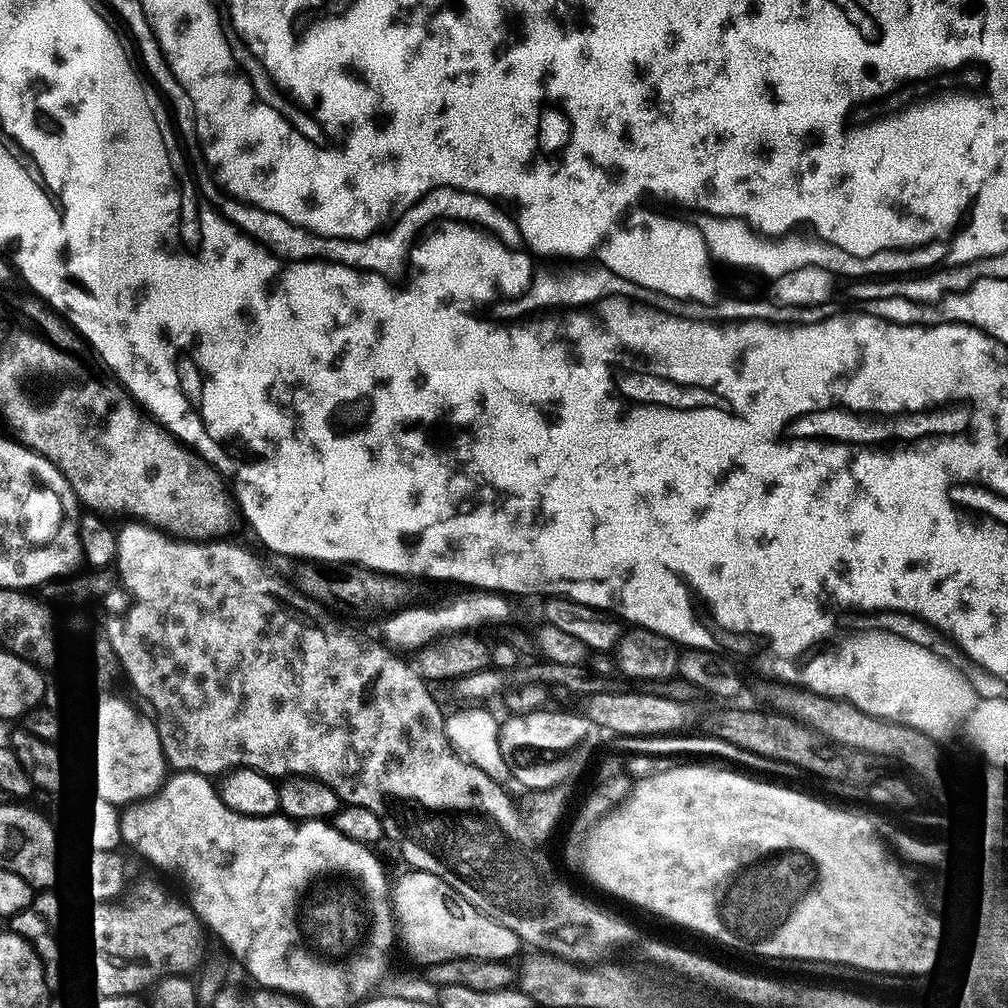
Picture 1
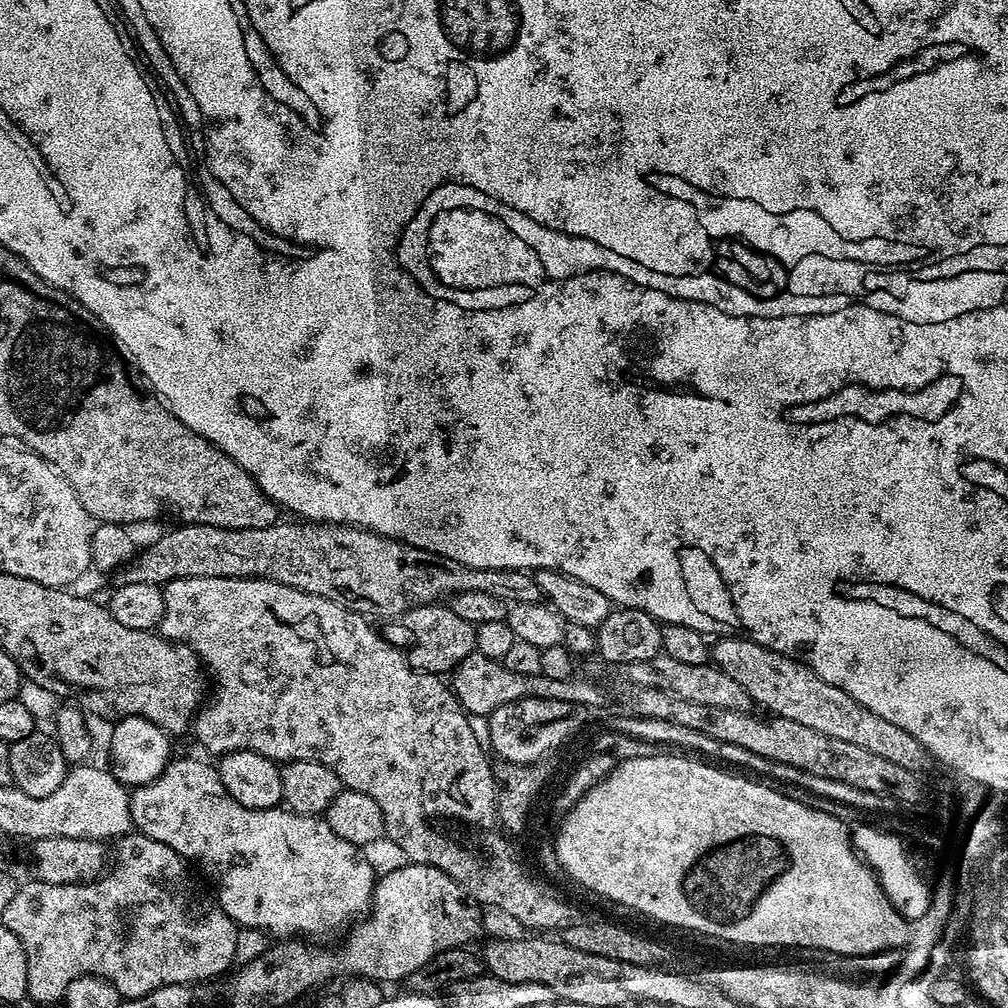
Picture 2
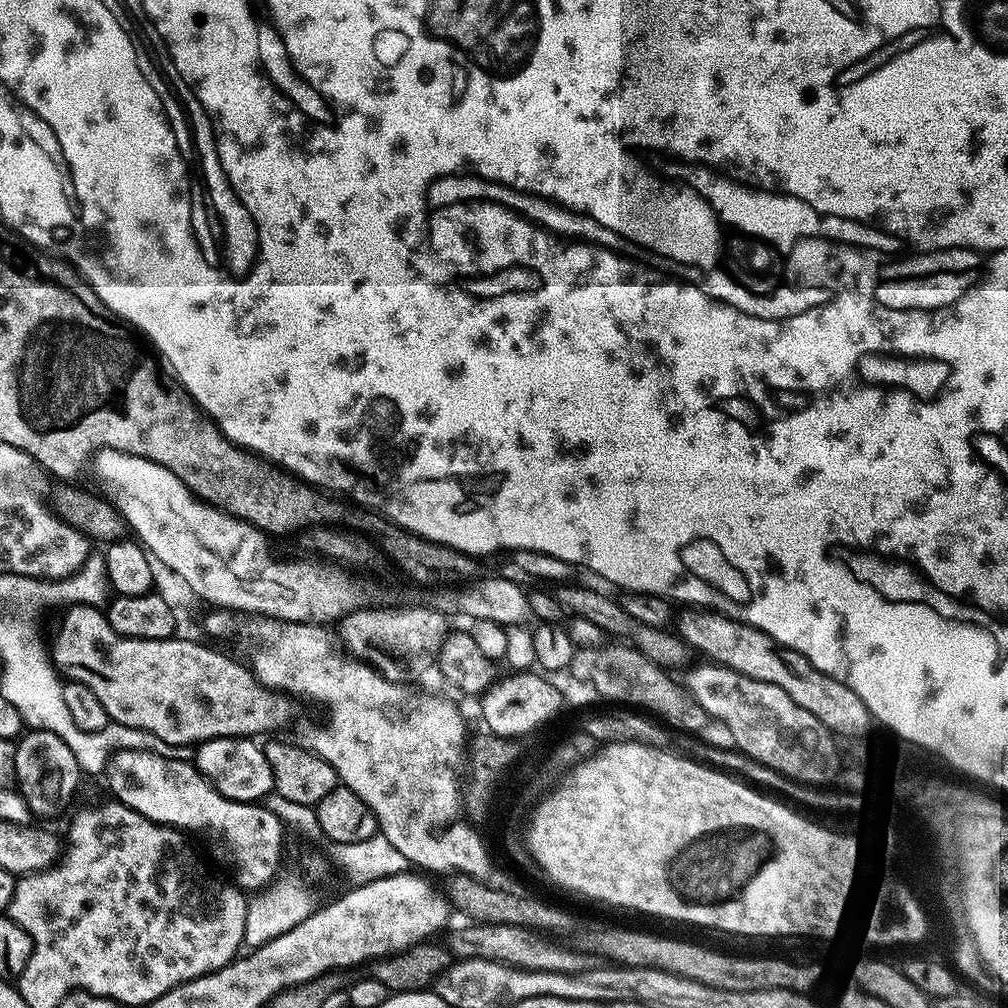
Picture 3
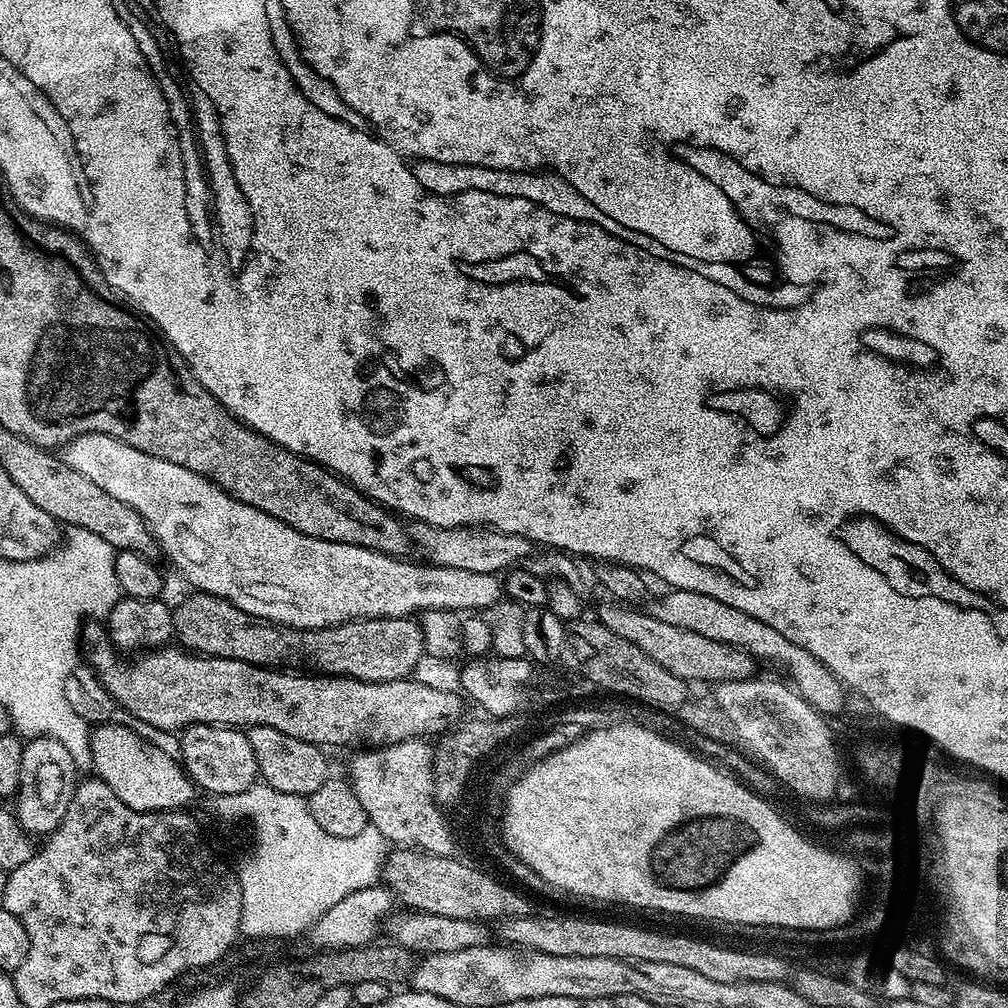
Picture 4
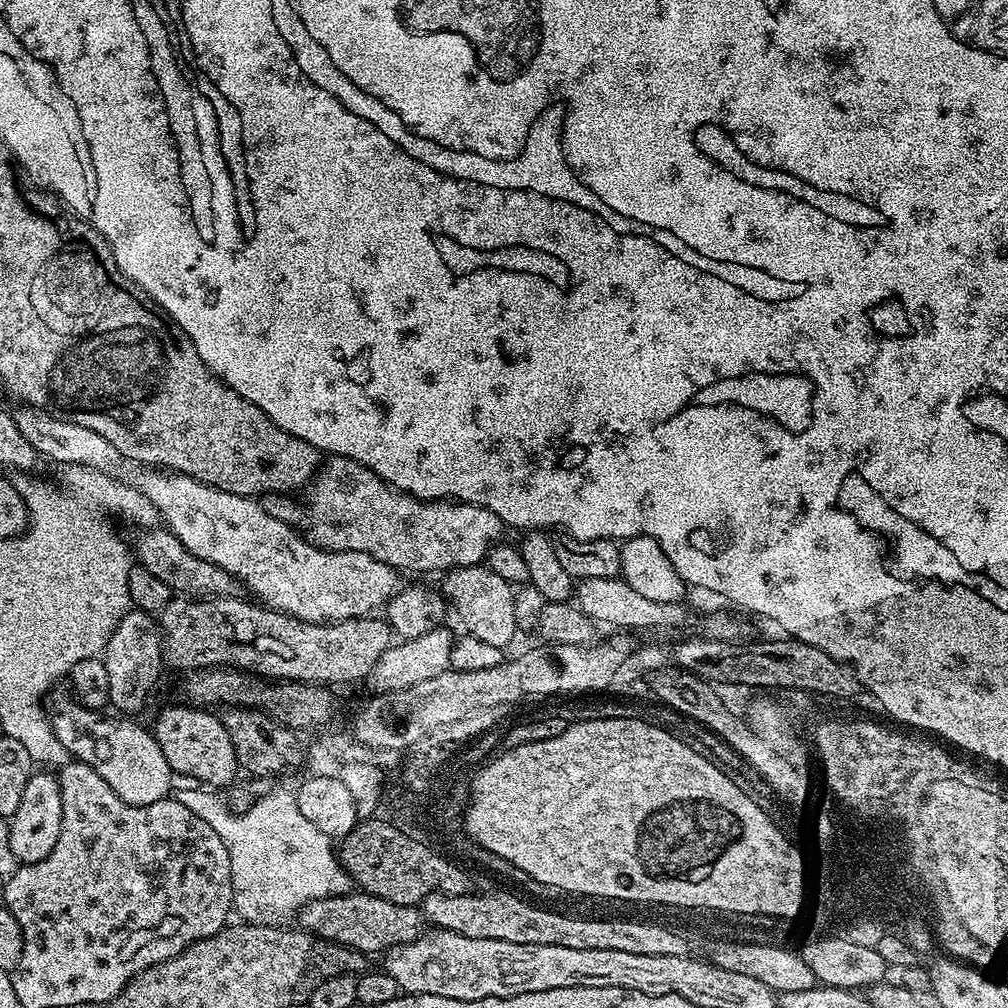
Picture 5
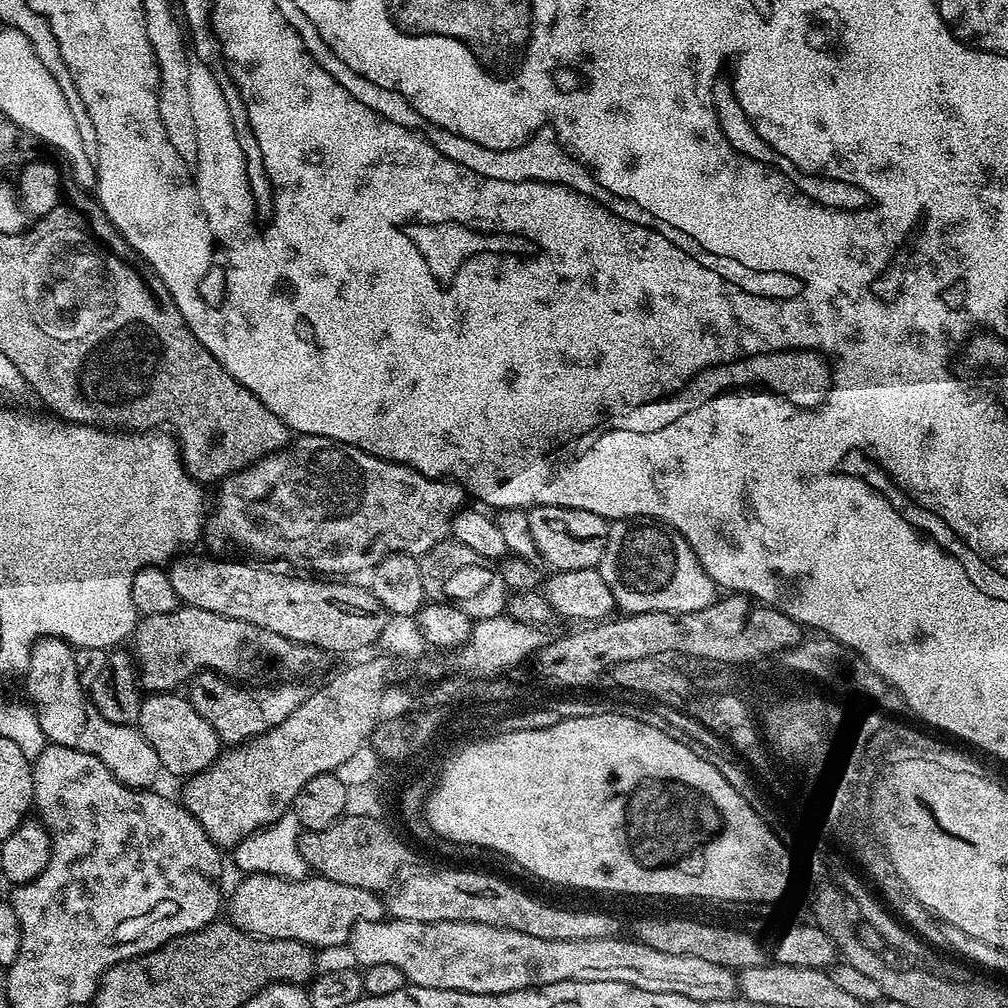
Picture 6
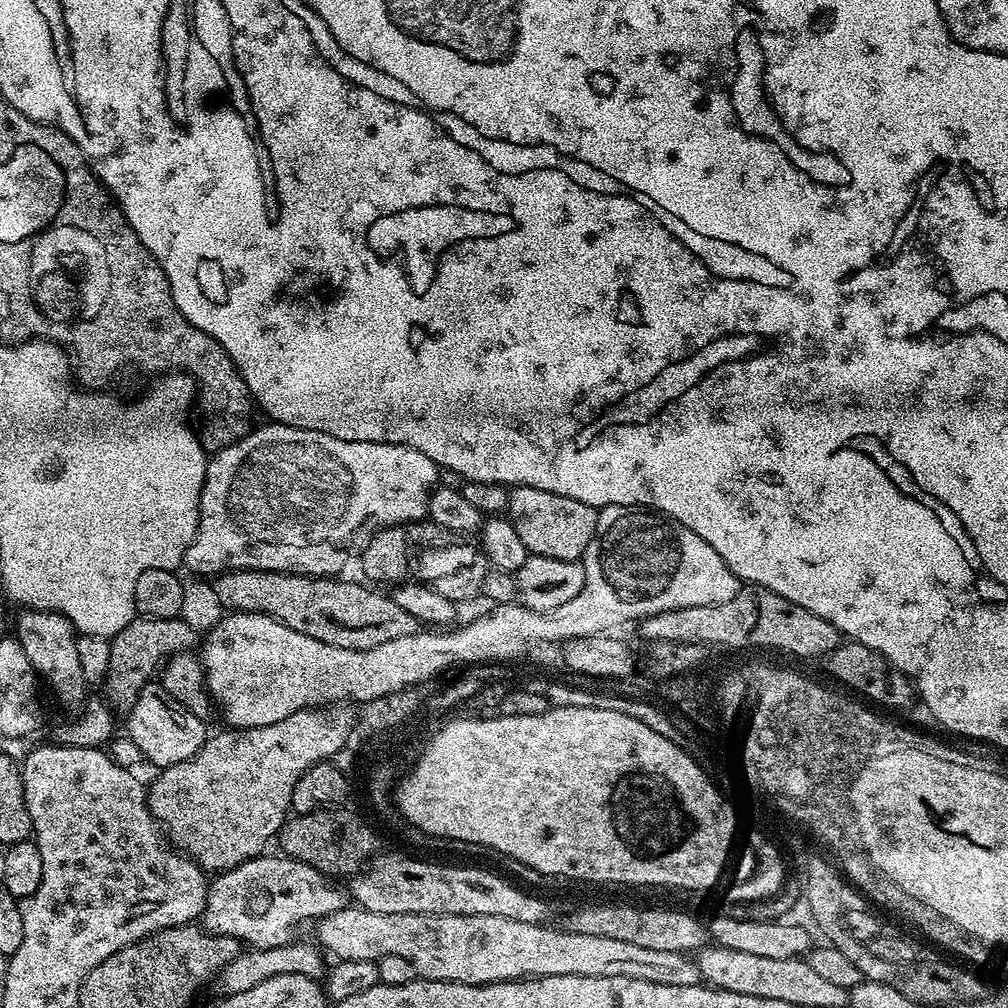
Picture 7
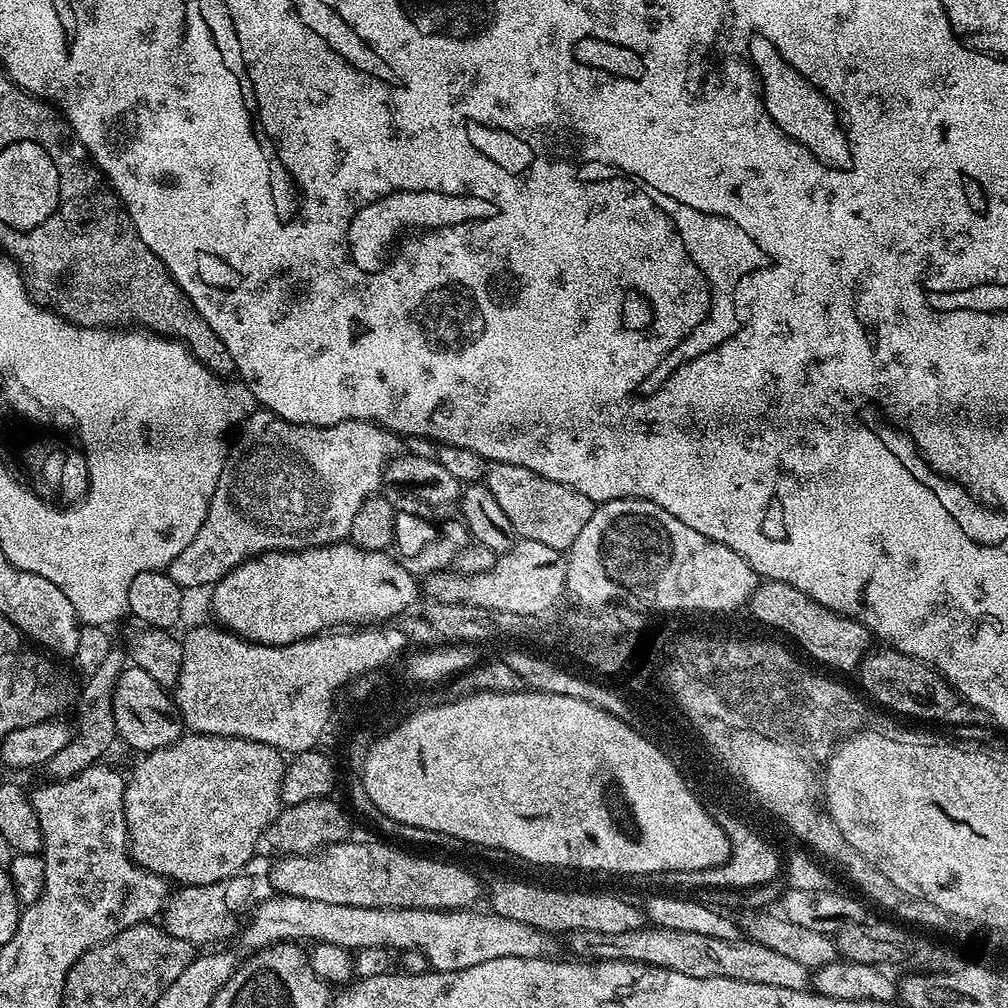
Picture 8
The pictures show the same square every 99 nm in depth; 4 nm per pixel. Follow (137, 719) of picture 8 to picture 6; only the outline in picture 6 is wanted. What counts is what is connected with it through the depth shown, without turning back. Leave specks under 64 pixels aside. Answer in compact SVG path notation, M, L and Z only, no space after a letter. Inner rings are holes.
M171 691L145 695L140 702L135 727L139 728L146 742L154 746L154 754L158 754L158 762L165 773L187 778L210 767L220 755L222 745L214 726L210 726L210 722L206 722L183 695L176 695L180 694Z

